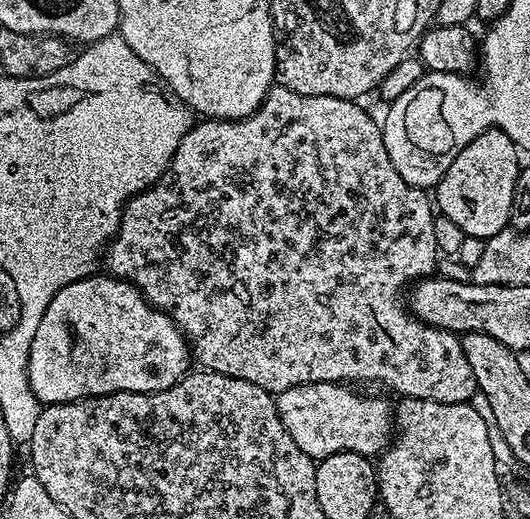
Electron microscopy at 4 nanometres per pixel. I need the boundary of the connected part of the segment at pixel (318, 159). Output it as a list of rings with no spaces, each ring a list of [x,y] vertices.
[[[275,85],[263,98],[263,104],[249,117],[244,119],[204,118],[202,121],[196,122],[185,133],[181,145],[177,145],[177,149],[171,158],[171,164],[167,166],[167,172],[152,187],[146,187],[141,194],[134,195],[131,200],[123,205],[123,216],[119,222],[119,230],[115,232],[115,238],[111,240],[105,251],[106,270],[117,279],[124,279],[126,283],[135,284],[152,305],[171,316],[171,320],[183,331],[183,336],[186,337],[190,346],[194,362],[200,368],[225,373],[229,377],[237,377],[241,381],[253,381],[253,385],[261,385],[261,389],[272,393],[293,389],[297,385],[305,385],[306,383],[343,383],[344,381],[351,381],[347,379],[376,379],[377,382],[392,387],[399,394],[399,397],[441,401],[442,403],[468,402],[475,396],[477,388],[473,369],[469,369],[469,357],[465,357],[462,338],[454,331],[442,331],[439,327],[430,327],[428,323],[423,323],[416,315],[411,314],[408,304],[405,302],[405,292],[409,285],[434,276],[437,271],[437,260],[440,258],[440,253],[437,237],[433,237],[433,221],[437,211],[433,206],[432,196],[424,188],[409,185],[409,181],[405,181],[405,177],[401,177],[401,173],[397,173],[397,169],[393,169],[393,161],[389,161],[389,149],[385,149],[382,126],[365,108],[359,106],[363,105],[354,99],[338,99],[324,95],[302,95],[301,93],[293,93],[293,89],[285,89]]]

